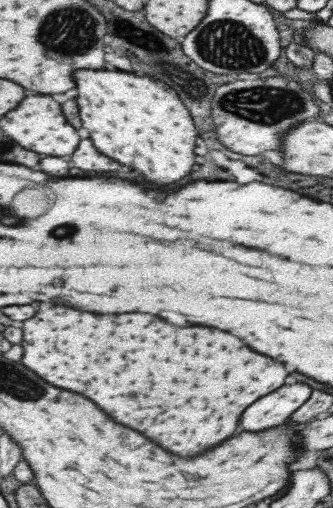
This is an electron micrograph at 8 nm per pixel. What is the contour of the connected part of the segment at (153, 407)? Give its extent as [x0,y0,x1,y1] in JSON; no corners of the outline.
[23,303,287,457]

